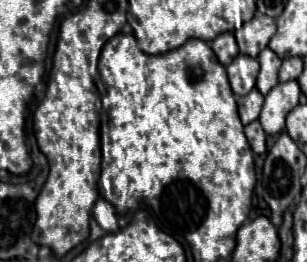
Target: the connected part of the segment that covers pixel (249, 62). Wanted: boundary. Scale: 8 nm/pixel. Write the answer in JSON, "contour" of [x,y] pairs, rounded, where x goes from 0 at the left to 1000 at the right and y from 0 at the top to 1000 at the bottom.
{"contour":[[[772,210],[752,248],[739,248],[746,317],[765,363],[805,363],[837,309],[844,286],[844,233],[805,210]]]}

